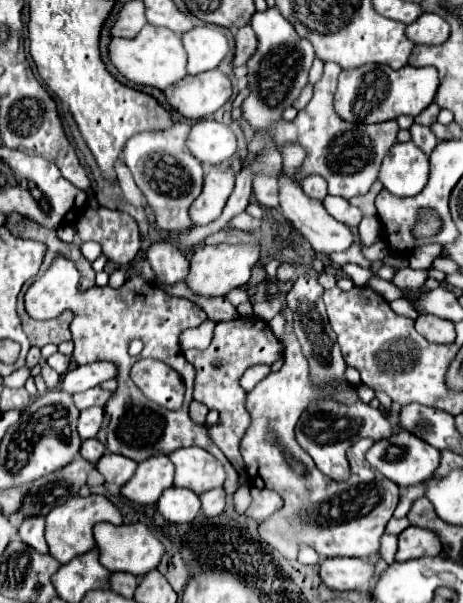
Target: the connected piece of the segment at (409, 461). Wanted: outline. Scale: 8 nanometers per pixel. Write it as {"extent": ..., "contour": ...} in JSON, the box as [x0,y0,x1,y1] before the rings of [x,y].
{"extent":[366,430,440,488],"contour":[[[400,430],[398,434],[390,436],[386,440],[374,442],[374,446],[366,452],[366,460],[370,462],[372,468],[382,472],[394,484],[398,484],[400,488],[408,488],[408,486],[420,484],[420,482],[434,476],[434,472],[440,464],[440,452],[436,448],[432,448],[430,444],[426,444],[424,440],[416,438],[414,434],[410,434],[406,430]]]}

